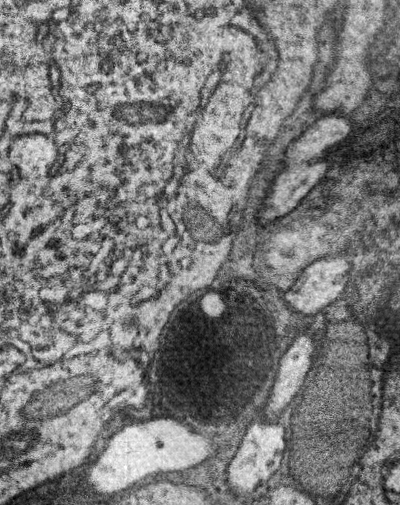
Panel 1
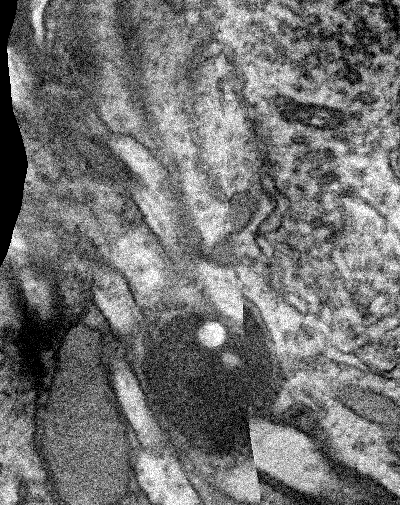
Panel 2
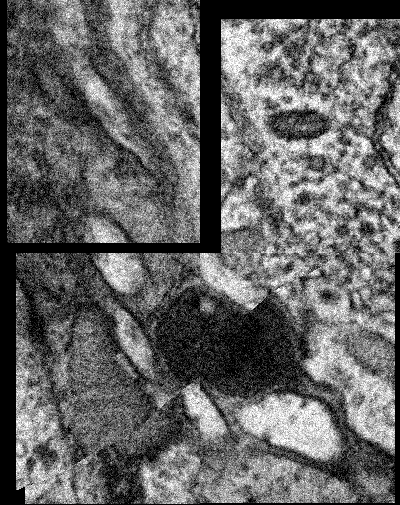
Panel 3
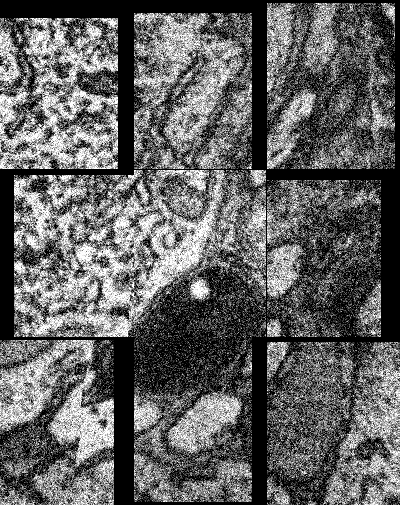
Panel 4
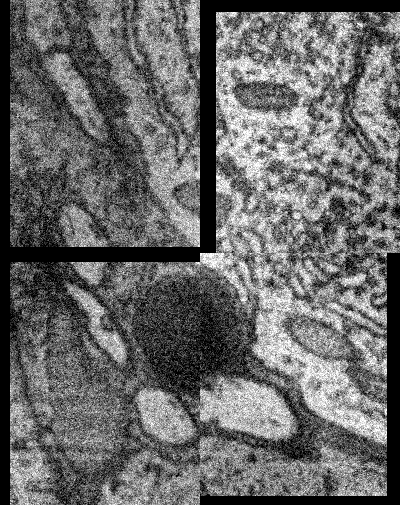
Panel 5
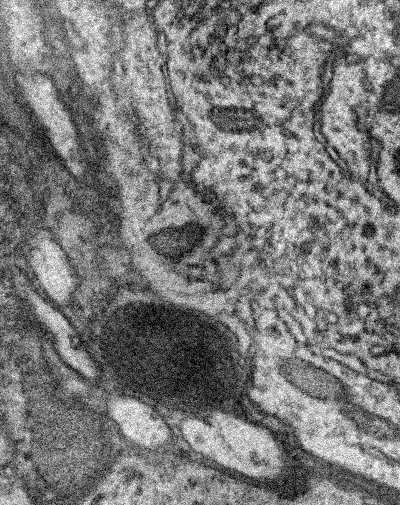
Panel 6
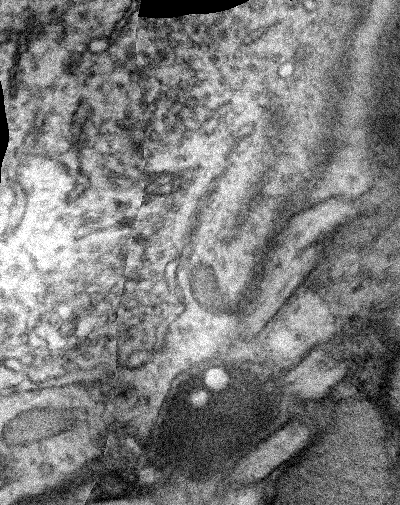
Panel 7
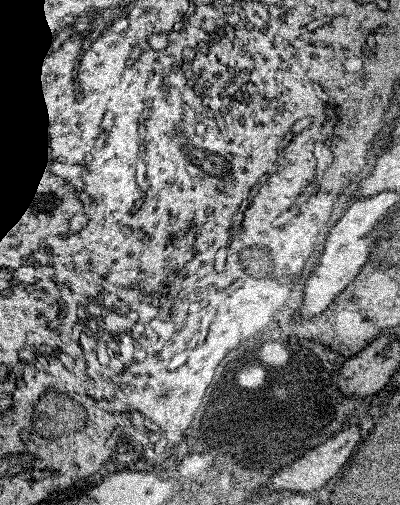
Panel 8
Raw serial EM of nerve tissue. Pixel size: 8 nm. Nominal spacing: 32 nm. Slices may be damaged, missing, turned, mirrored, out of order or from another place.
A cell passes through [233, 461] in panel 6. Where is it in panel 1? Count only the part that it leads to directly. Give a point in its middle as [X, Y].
[136, 451]

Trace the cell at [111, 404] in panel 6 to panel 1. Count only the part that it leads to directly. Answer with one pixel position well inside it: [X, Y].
[264, 446]

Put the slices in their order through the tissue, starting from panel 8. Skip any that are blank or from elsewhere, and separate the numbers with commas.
8, 7, 2, 1, 4, 3, 5, 6

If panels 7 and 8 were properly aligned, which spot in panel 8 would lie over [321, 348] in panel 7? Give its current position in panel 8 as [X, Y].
[388, 332]

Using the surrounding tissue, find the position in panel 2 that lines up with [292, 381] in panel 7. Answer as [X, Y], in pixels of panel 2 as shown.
[138, 322]

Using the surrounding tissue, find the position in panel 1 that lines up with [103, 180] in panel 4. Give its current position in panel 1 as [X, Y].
[116, 232]

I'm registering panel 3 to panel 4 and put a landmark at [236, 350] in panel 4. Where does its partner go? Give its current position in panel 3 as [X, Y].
[172, 364]

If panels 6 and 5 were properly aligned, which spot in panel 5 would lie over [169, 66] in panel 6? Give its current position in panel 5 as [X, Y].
[185, 26]

